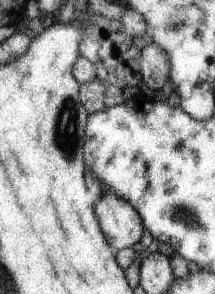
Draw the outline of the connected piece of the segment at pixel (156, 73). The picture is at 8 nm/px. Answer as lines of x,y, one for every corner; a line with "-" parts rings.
150,44
141,49
140,69
145,85
157,91
169,79
169,60
167,54
157,45

